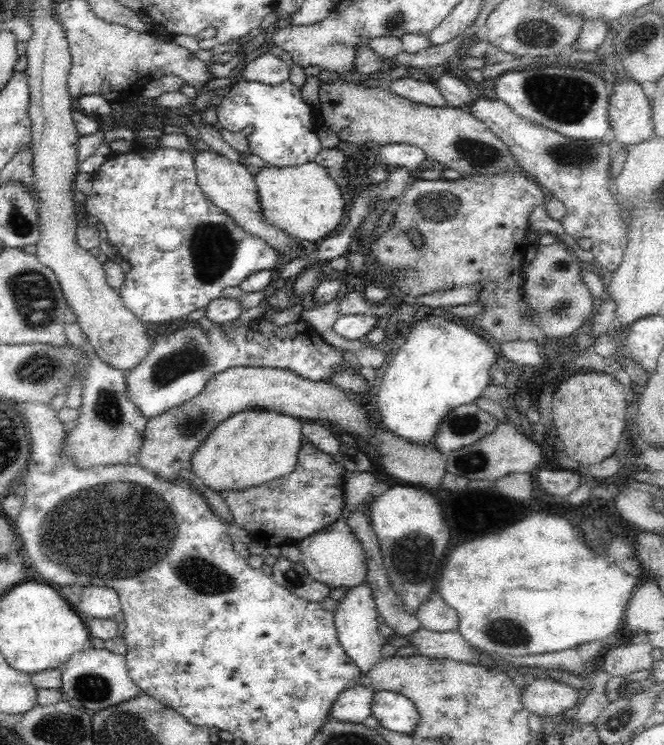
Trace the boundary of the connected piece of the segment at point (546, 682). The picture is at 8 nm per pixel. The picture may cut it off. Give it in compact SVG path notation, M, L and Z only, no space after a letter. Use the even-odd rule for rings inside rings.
M536 678L530 680L530 685L522 690L523 705L531 712L531 714L549 721L561 715L563 712L566 712L566 710L578 706L580 698L581 694L578 689L563 683L562 681L556 681L551 678Z

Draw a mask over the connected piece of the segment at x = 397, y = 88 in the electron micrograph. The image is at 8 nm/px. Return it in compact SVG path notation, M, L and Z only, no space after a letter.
M403 77L389 83L389 90L416 104L432 108L448 107L448 101L444 95L432 84L427 83L426 79Z

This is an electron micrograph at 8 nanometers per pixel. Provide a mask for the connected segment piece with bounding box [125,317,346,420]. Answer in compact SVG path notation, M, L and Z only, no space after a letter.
M259 317L236 329L230 336L222 334L220 329L222 325L226 324L213 323L207 335L199 324L192 324L191 327L158 336L153 342L148 356L125 376L126 394L144 418L151 420L161 416L167 410L180 407L187 400L198 396L209 378L229 368L273 368L274 370L291 372L304 380L320 381L329 377L338 365L346 365L342 361L342 357L335 351L335 346L328 344L306 320L298 320L277 327L263 317Z

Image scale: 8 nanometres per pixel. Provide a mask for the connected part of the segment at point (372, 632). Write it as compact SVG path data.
M367 584L348 589L347 595L339 601L339 605L333 613L337 639L346 656L351 659L362 675L367 675L379 660L384 659L382 650L384 650L385 639L378 633L379 624L375 619L377 616Z

